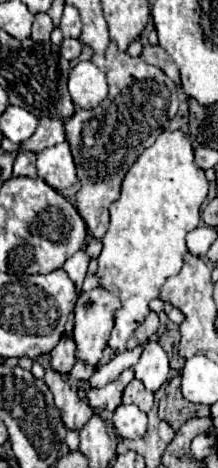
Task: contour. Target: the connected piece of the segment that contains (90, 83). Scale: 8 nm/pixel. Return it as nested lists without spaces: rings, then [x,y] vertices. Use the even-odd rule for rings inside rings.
[[[79,62],[69,74],[69,94],[77,108],[97,108],[107,98],[107,78],[93,62]]]

